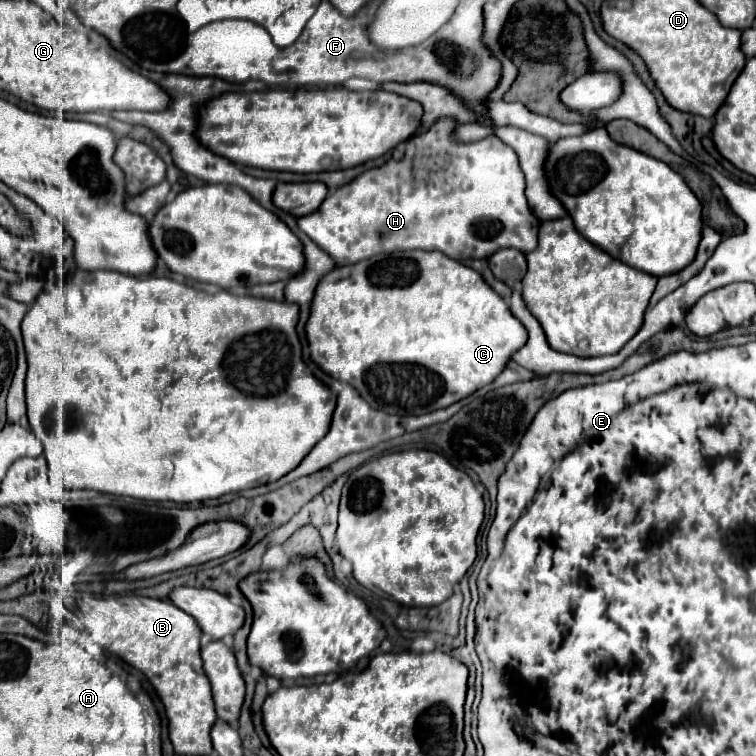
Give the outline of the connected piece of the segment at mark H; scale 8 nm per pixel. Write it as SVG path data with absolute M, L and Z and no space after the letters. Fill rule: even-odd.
M442 117L438 121L434 121L434 125L420 133L420 135L414 135L406 141L406 153L400 161L386 161L384 165L380 167L372 167L372 169L366 169L366 173L360 173L358 177L354 177L354 181L338 187L332 195L328 195L324 199L324 203L320 205L318 211L310 213L310 215L304 215L298 219L298 227L320 247L324 249L336 265L354 265L358 261L364 261L366 257L372 257L372 255L378 255L378 253L394 253L394 251L406 251L406 249L422 249L422 251L442 251L446 253L448 257L452 259L488 259L492 257L498 249L504 249L504 247L512 247L512 249L518 249L522 253L530 253L536 245L538 245L538 225L540 221L534 217L534 213L530 211L528 207L528 201L526 201L526 195L524 195L524 189L526 189L526 181L524 181L524 173L518 165L518 155L514 153L514 149L510 149L508 145L504 145L498 137L486 137L486 139L480 139L480 141L472 141L472 143L462 143L462 141L456 141L452 135L456 131L456 121L452 117Z

